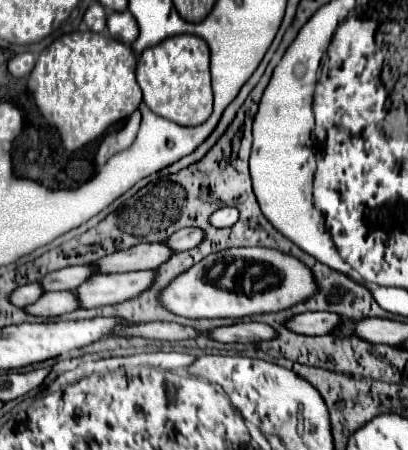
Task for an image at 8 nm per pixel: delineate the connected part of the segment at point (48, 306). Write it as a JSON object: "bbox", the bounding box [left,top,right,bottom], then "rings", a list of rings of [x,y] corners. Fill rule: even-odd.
{"bbox":[25,292,81,316],"rings":[[[47,292],[47,296],[43,296],[43,300],[39,300],[39,304],[33,304],[31,308],[25,308],[29,314],[35,316],[61,316],[67,312],[73,312],[81,308],[75,300],[75,294],[71,292]]]}

